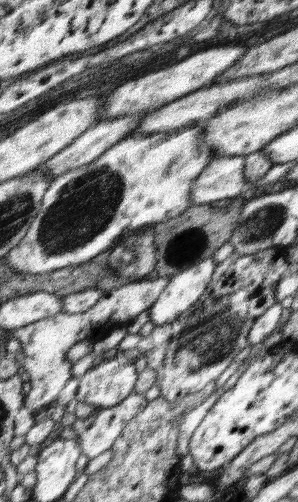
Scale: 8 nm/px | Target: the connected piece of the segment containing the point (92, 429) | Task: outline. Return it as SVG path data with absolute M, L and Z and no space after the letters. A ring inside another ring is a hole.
M134 391L119 404L97 409L86 418L77 418L68 434L80 442L86 458L96 458L112 448L124 427L149 404L145 394Z

